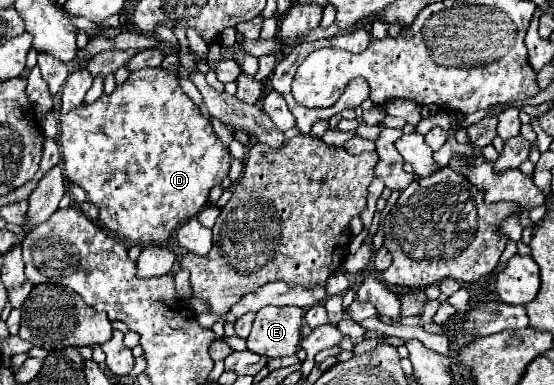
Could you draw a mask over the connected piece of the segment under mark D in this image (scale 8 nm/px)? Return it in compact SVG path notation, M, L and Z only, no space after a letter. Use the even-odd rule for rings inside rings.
M146 67L140 71L134 71L122 85L118 85L114 89L112 95L102 95L100 99L96 99L92 105L80 105L78 109L66 113L60 117L60 151L62 151L62 163L64 163L64 173L68 177L68 181L80 185L86 191L86 199L98 207L98 219L96 223L106 229L108 233L112 233L114 237L118 237L120 241L128 243L128 245L166 245L166 241L172 237L172 233L182 227L188 219L196 217L202 207L208 203L208 193L214 185L218 185L230 169L230 153L228 147L224 147L220 143L220 139L214 135L212 125L208 119L202 117L200 109L194 105L194 101L182 91L180 87L180 79L176 71L168 71L162 67Z

